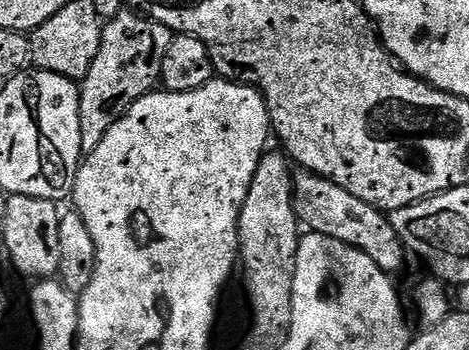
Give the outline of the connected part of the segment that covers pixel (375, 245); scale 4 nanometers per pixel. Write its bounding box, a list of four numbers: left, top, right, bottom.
[294,171,405,275]

